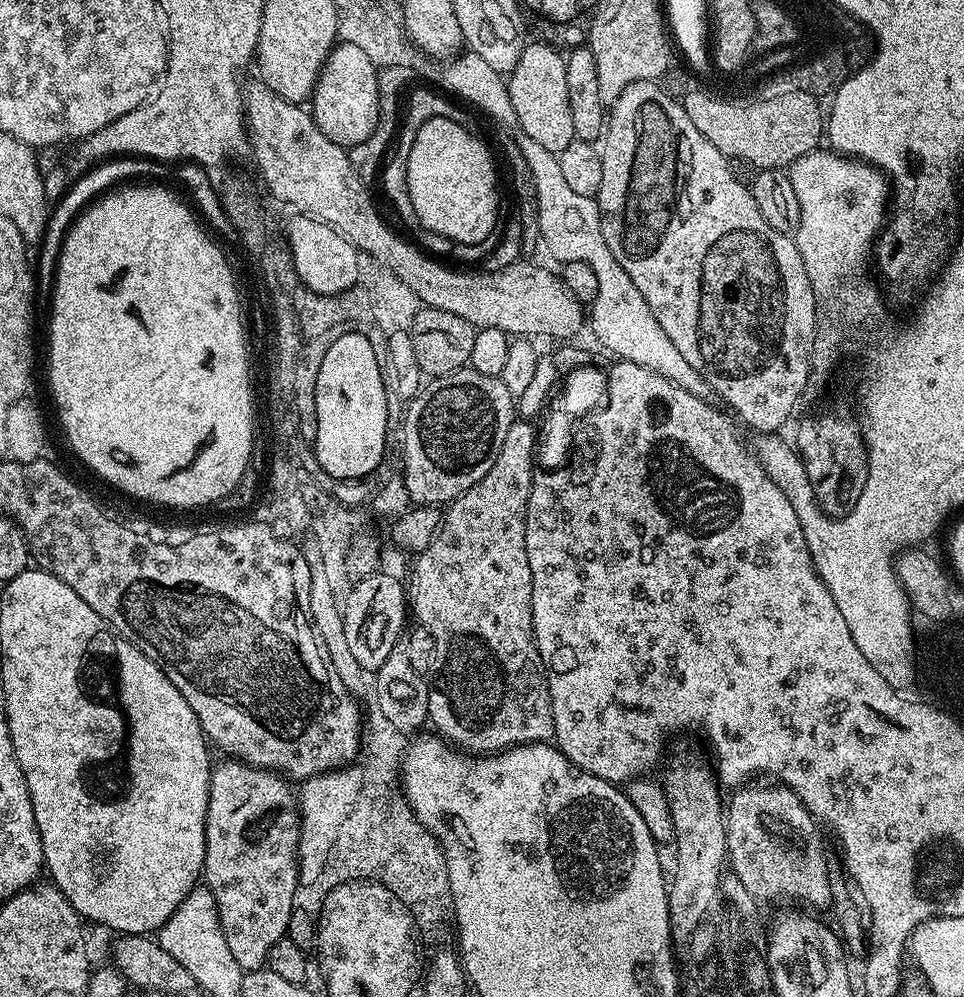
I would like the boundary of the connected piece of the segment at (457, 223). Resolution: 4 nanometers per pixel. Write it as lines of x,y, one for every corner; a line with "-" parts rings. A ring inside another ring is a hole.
449,117
422,123
406,166
410,202
424,232
442,234
455,244
483,244
496,228
500,196
496,193
496,164
488,148
463,124

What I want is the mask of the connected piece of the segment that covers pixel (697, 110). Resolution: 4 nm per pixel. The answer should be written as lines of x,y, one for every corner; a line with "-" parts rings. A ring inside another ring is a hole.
811,93
800,96
780,96
780,99
764,100
763,103
737,102
725,103
720,96
693,95
688,97
688,113
695,121
694,126
698,134
706,138
718,150
727,156
729,161
745,160
753,164
753,169
779,168
787,169
798,158
802,158
807,152
817,151
819,140
822,140
822,108
821,101

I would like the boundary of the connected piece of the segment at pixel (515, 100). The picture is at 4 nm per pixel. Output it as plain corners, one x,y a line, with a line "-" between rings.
528,42
518,58
518,66
507,77
510,102
514,106
516,124
525,136
534,138
538,146
560,153
576,139
574,121
570,119
570,97
566,94
565,57
548,44

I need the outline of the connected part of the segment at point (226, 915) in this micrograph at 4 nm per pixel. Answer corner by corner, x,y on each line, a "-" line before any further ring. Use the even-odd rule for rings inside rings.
224,758
212,769
208,805
206,806
206,854
202,884
214,894
222,934
226,934
226,946
234,954
234,962
245,972
255,972
267,965
270,946
285,939
294,908
294,892
298,888
296,847
297,810
292,808
294,799
289,795
289,781
278,772
267,772
235,758

